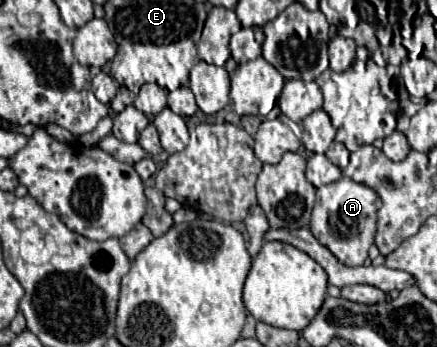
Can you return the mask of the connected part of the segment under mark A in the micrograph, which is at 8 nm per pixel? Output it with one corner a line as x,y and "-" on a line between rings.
343,176
337,182
317,188
317,200
315,200
315,206
311,212
309,230
325,248
329,248
329,252
341,264
345,264
349,268
361,266
365,262
365,258
369,254
369,246
373,244
375,234
377,234
379,206
381,206
381,198
375,190
351,180
349,176

